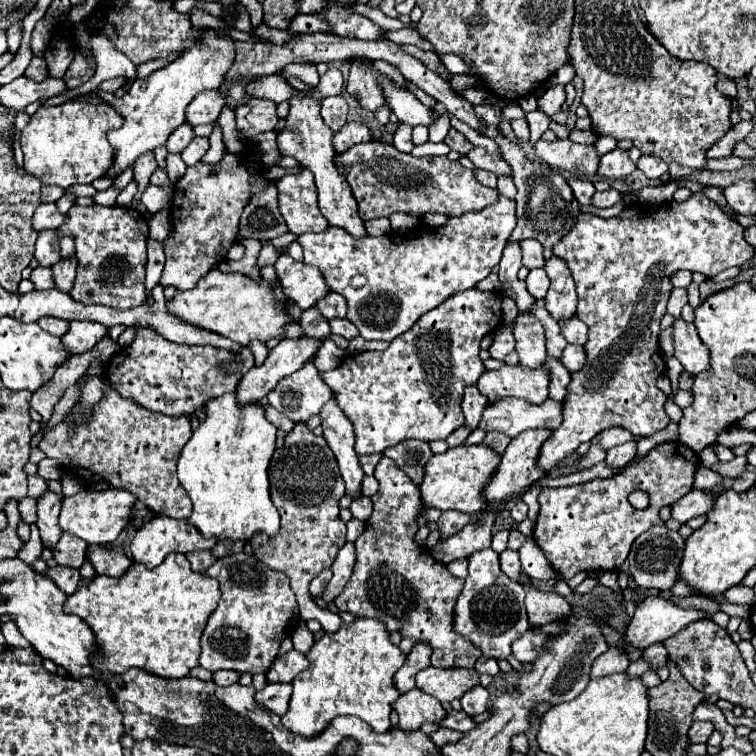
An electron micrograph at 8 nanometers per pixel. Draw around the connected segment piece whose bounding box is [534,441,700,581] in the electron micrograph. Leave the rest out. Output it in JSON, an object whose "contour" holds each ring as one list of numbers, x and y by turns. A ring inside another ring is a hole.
{"contour":[[668,441,656,445,646,457,632,461,614,477,592,479,572,487,546,487,538,497,540,513,534,525,534,539,564,581,580,571,618,571,626,561,634,539,652,525,662,523,658,511,692,489,698,463,700,459,692,449,680,441],[634,491,648,493,650,505,646,509,634,509,630,505,628,497]]}

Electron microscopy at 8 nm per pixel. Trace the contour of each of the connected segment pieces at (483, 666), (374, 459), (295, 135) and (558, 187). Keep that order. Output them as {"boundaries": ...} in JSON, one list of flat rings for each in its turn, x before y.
{"boundaries":[[[480,657,474,665,474,669,478,673,488,673,488,675,500,675,500,667,498,667,498,661,496,659,490,659,490,657]],[[374,453,374,455,360,455,360,457,358,457,358,459,360,459,360,465,362,465,362,469,364,469,366,475,372,475,372,473,374,473,374,467,376,467,376,463,380,461,380,457,382,457,382,455,378,455,378,453]],[[292,97,290,113,286,117,286,127,278,133,278,149,282,155,290,155,290,157,298,159,308,171,314,173,316,187,318,187,318,207,320,207,322,215,330,221,330,225,344,227,354,237,362,237,362,235,366,235,366,229,364,229,364,221,358,217,356,199,352,197,352,191,350,191,350,185,346,183,346,179,334,167,336,153,332,147,332,135,334,135,334,131,330,131,328,125,320,117,318,101]],[[476,105,476,115,486,121,488,125,488,131,486,131,486,137,492,137,500,149,502,149,502,155,506,159,506,163,512,167,514,171,514,185,518,189,518,195,516,195,516,205,518,205,518,225,516,229,512,231,510,239,512,241,522,241,522,239,538,239,546,249,550,249,552,245,556,245,570,229,572,225,576,223,576,213,578,209,572,211,574,205,578,205,578,201,574,199,572,195,572,189,570,185,566,183,566,179,558,173,552,173,548,169,544,169,540,165,540,161,530,161,526,159,524,151,516,145,516,143,510,143,508,139,504,139,498,131,498,123,500,119,494,115,492,107,490,105]]]}

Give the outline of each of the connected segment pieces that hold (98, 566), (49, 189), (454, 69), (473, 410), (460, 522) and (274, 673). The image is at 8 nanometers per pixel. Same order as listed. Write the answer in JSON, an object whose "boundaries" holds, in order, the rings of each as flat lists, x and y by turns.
{"boundaries":[[[100,545,88,547,88,559,92,561,98,575,112,575,120,577,132,567,132,559,124,555,120,549,108,549]],[[56,185,42,187,42,203,56,203,62,195,64,195,64,189,58,189]],[[446,54,439,55,439,59,441,60,442,64,450,71,450,73,469,75,467,65,460,57,452,54]],[[474,385,466,387,466,393,462,397,462,411,464,411,464,419,466,419,464,425,468,429,478,427,478,423,482,419,482,411,484,411,486,405,488,405,488,399,482,397]],[[444,511,438,519,438,531,442,539,448,539,464,529,464,525,470,521,470,515,458,513,458,511]],[[290,651,274,661,270,671,266,673,268,683,292,683,292,679,308,667,306,657,300,651]]]}

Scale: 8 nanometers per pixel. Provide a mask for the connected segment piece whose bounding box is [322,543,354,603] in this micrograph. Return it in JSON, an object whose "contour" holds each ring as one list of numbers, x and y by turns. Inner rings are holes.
{"contour":[[346,543,338,555,336,555,336,561,332,565,332,579,322,595,322,599,326,603,332,603,334,597,338,597,338,593,342,593,342,587,348,583,350,575,352,575,352,567,354,567,354,543]]}

